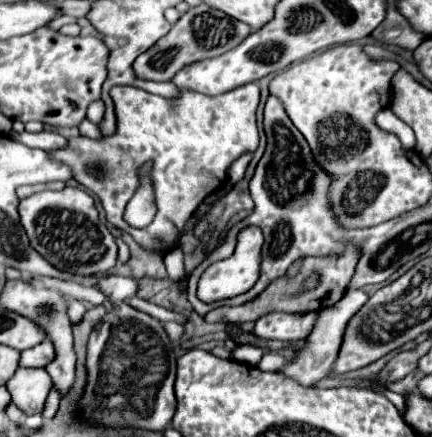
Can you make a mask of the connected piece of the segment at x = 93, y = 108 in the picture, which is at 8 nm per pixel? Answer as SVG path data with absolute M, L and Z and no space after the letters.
M96 100L94 104L90 104L90 108L88 108L88 114L86 114L86 118L88 118L90 122L98 124L98 122L102 120L102 116L104 116L104 102L102 102L102 100Z

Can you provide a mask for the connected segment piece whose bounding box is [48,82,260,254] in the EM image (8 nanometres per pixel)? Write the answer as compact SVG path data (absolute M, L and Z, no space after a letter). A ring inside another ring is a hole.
M256 82L234 88L222 96L202 96L190 90L178 92L174 100L166 100L164 96L154 96L134 86L114 86L110 96L116 106L116 132L102 140L88 140L84 136L70 138L64 148L48 152L52 160L70 166L74 180L102 200L110 224L128 232L136 244L154 254L180 246L184 222L188 222L198 202L226 182L232 162L242 154L254 154L259 145L256 110L260 88ZM96 160L100 160L102 168L106 166L106 180L96 180L86 172L86 164ZM146 160L154 162L152 178L156 184L158 212L148 228L138 230L128 226L122 214L130 192L138 188L138 168Z

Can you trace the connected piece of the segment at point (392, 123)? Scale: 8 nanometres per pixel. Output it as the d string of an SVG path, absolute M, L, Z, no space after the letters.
M382 110L382 112L378 112L376 124L378 124L382 130L386 130L386 132L396 134L396 136L402 140L402 146L404 146L404 148L410 150L410 148L416 146L416 136L414 136L414 132L412 132L410 126L404 124L392 110Z

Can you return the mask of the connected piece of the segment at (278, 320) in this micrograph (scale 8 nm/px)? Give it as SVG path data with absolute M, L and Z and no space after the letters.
M318 311L308 314L268 312L256 320L256 336L264 340L286 340L298 342L306 338L306 332L316 323Z

